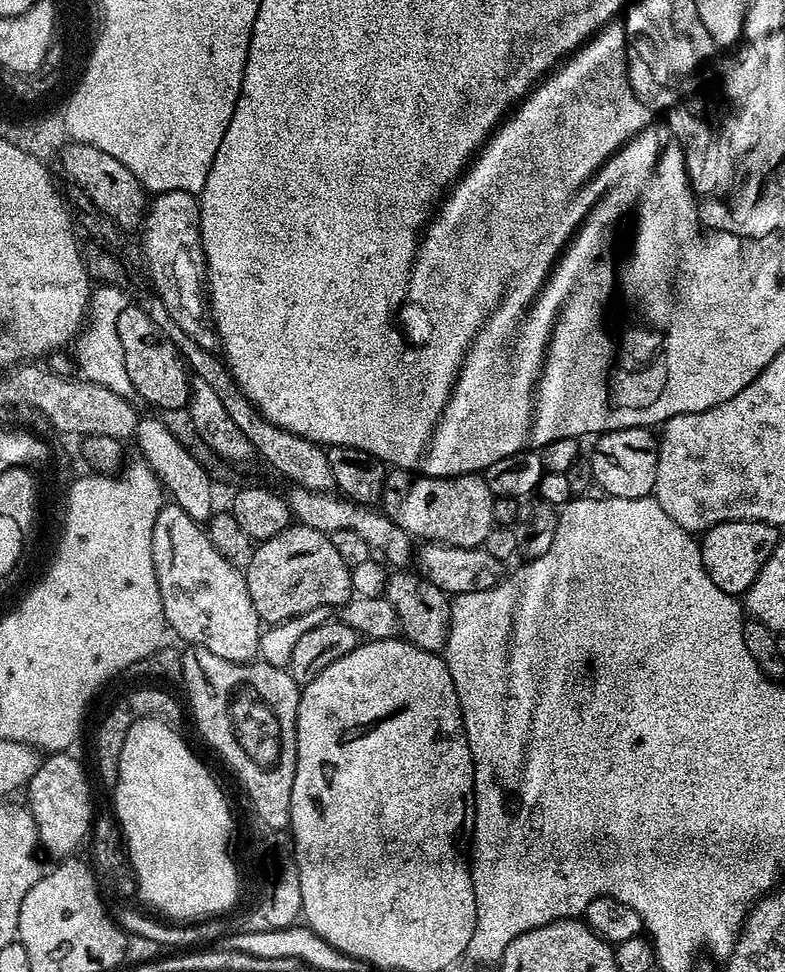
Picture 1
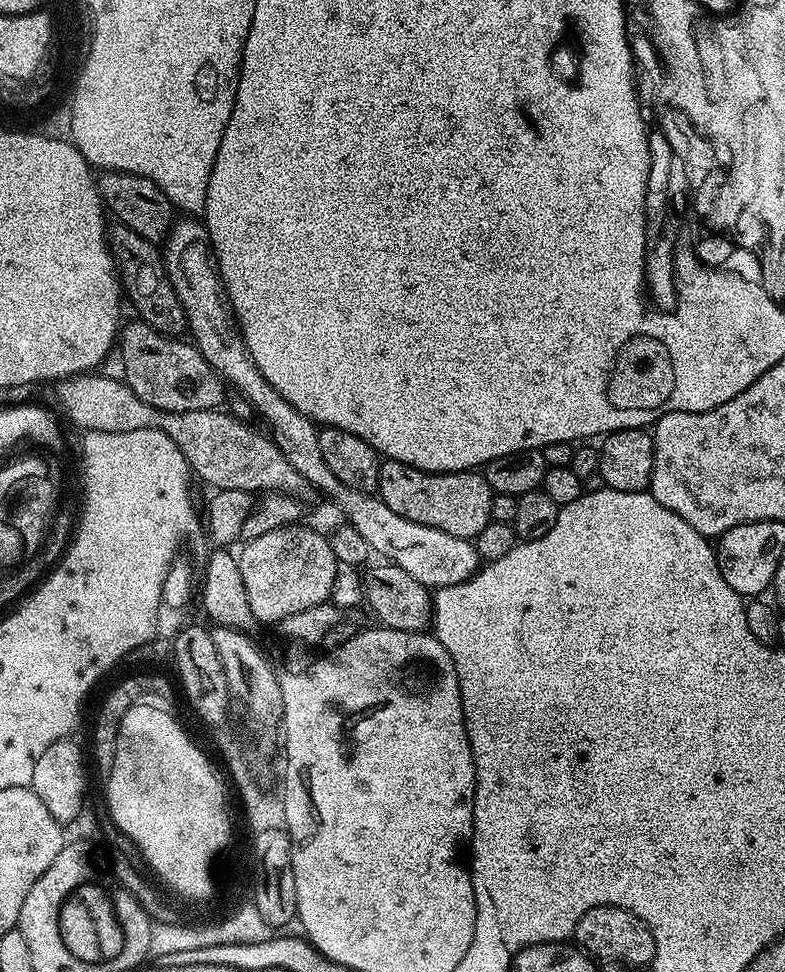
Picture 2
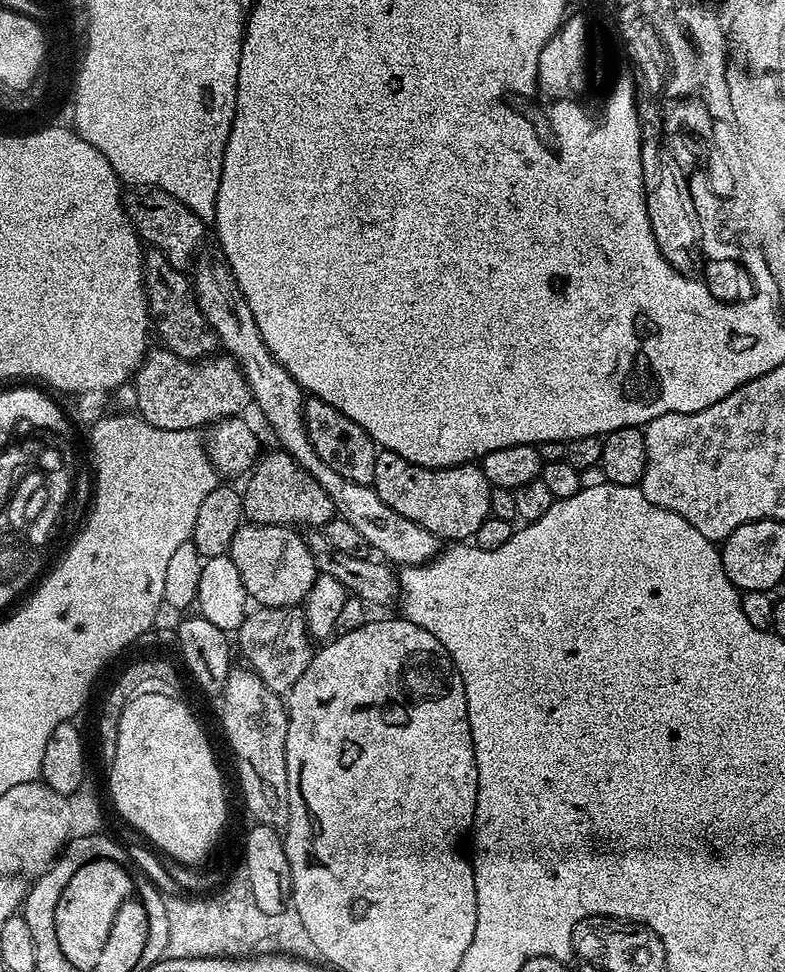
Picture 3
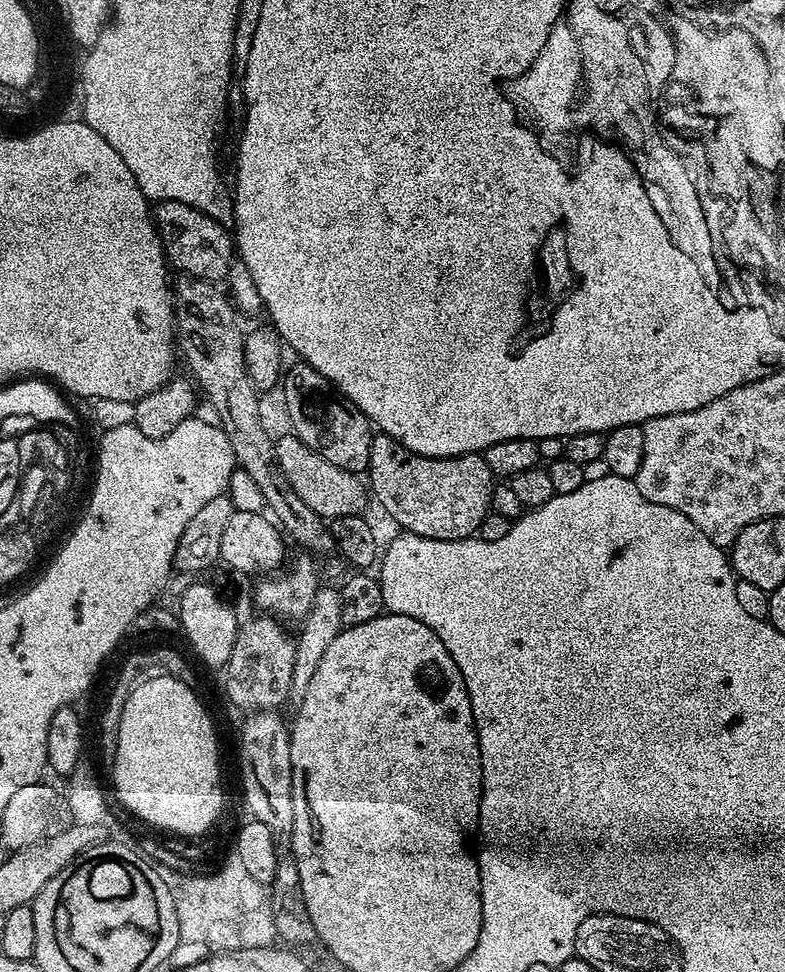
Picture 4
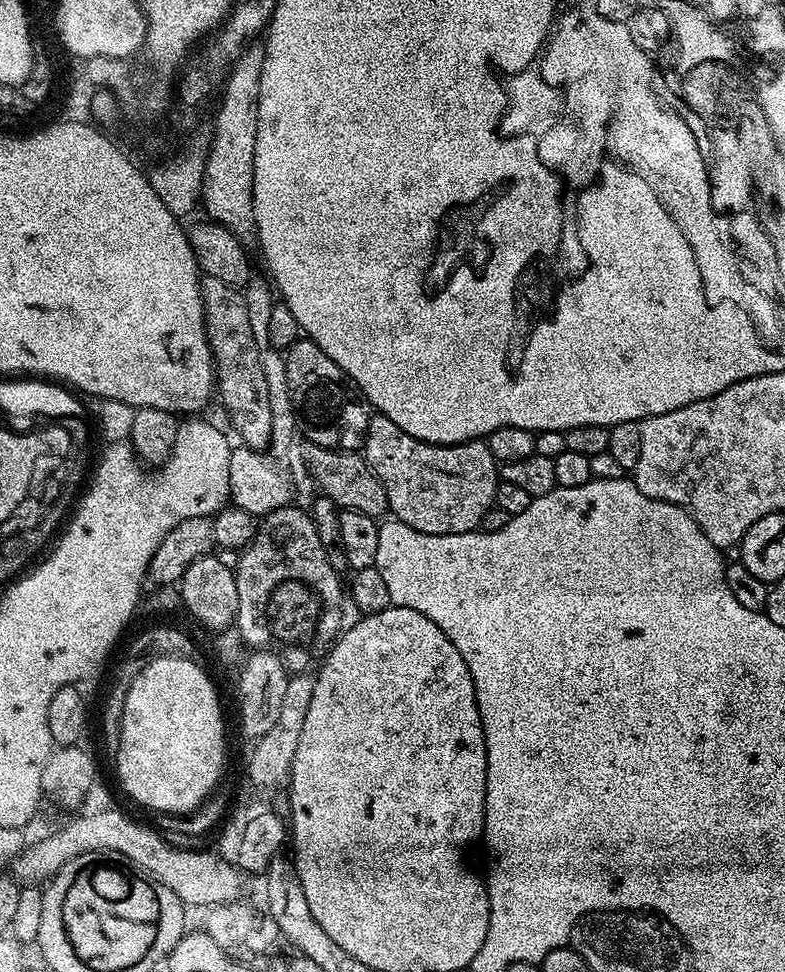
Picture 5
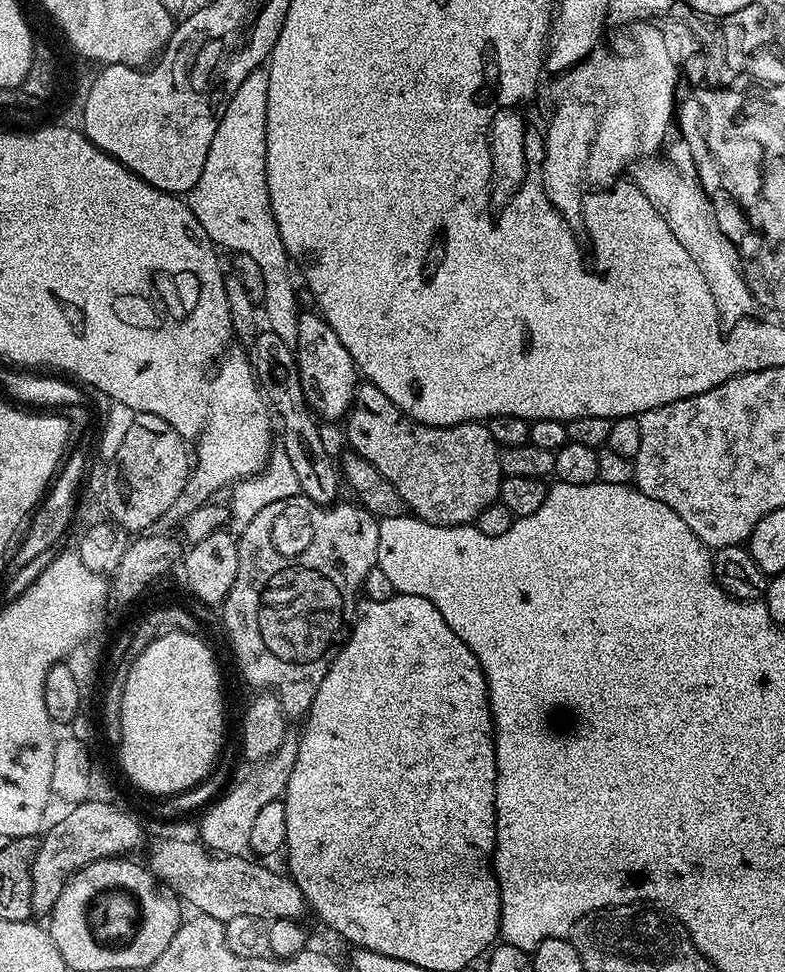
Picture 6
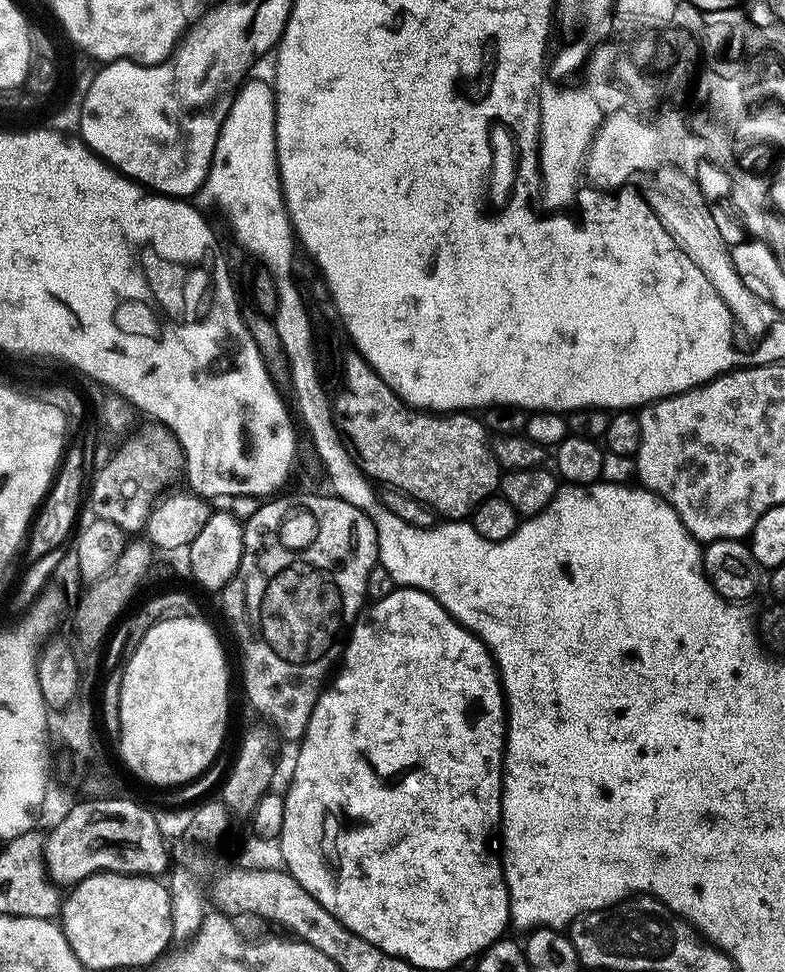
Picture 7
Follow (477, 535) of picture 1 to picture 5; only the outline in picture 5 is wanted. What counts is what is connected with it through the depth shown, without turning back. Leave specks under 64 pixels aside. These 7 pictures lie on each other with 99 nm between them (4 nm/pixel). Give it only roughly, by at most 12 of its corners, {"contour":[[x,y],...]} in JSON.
{"contour":[[376,414],[362,455],[387,511],[475,532],[495,505],[483,439],[427,444]]}

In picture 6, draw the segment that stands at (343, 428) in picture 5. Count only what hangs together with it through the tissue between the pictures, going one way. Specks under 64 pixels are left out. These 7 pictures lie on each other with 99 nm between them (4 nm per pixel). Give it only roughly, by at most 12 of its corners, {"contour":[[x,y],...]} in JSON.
{"contour":[[319,311],[300,313],[294,348],[304,403],[347,417],[358,369]]}

